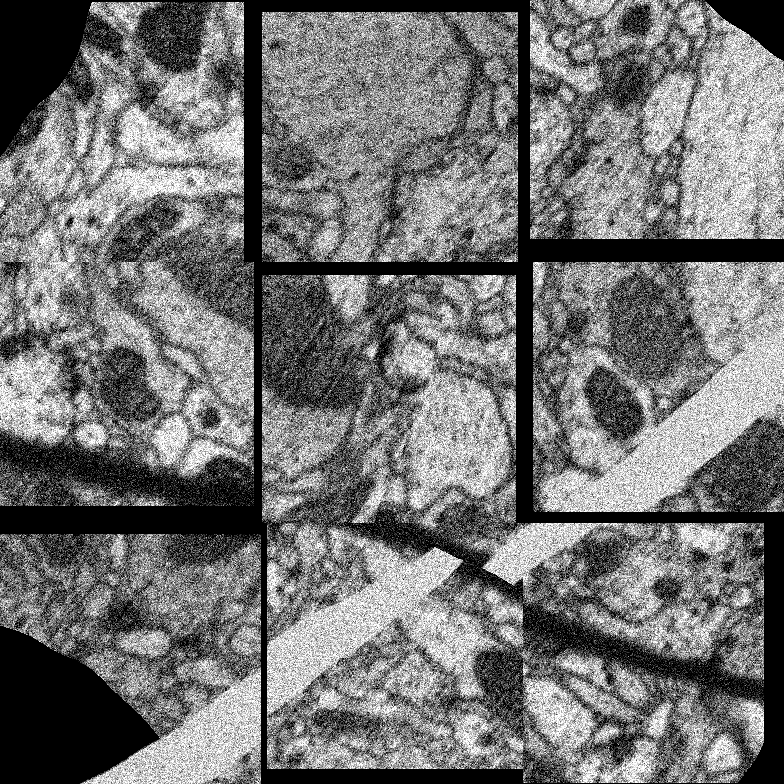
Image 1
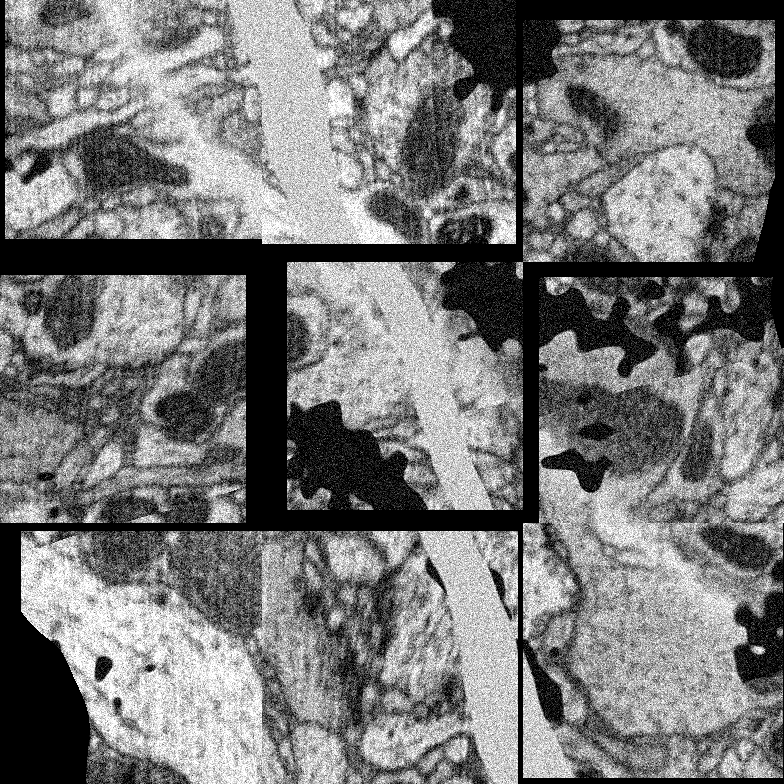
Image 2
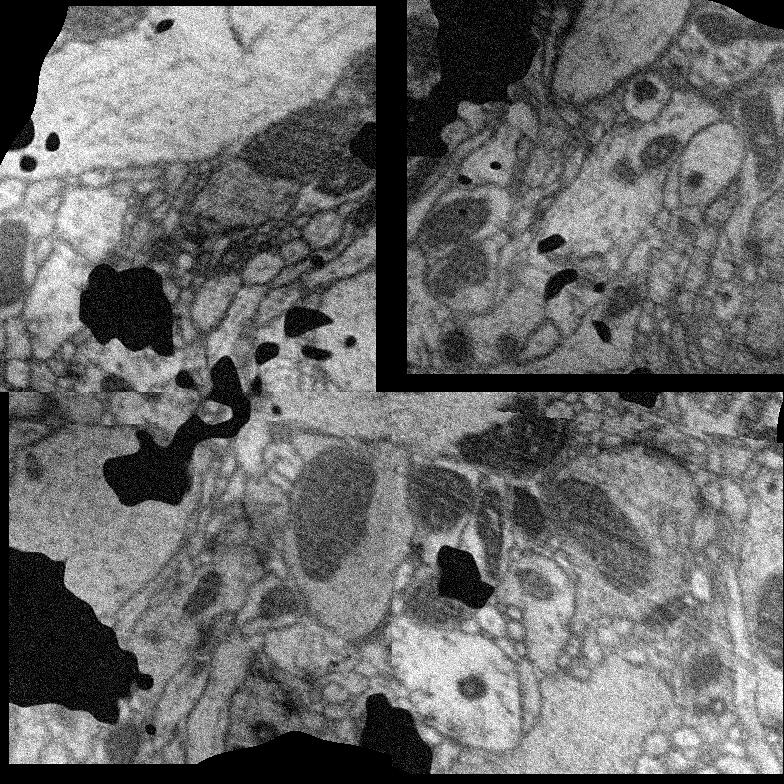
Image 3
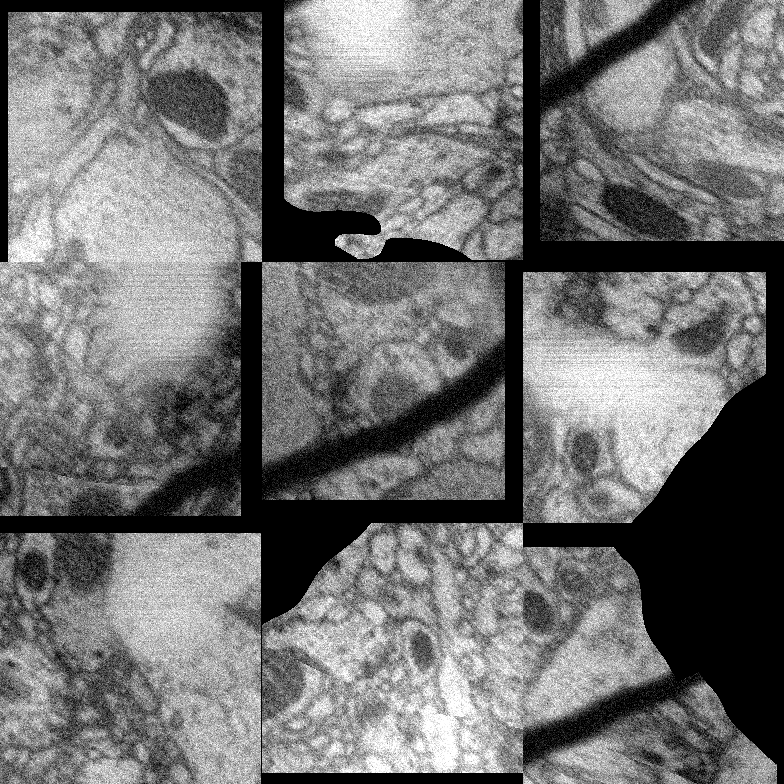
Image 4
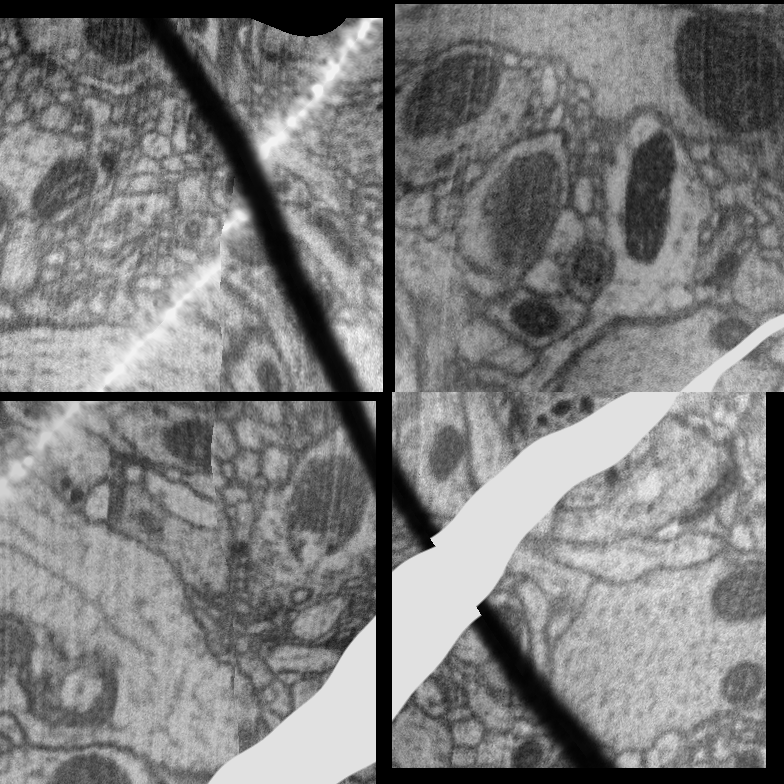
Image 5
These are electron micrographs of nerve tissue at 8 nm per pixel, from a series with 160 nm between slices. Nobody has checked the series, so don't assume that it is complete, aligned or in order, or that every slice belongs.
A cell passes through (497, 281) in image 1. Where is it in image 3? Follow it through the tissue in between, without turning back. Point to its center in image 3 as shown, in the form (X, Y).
(261, 268)

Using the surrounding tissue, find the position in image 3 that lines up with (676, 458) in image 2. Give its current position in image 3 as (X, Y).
(299, 567)

